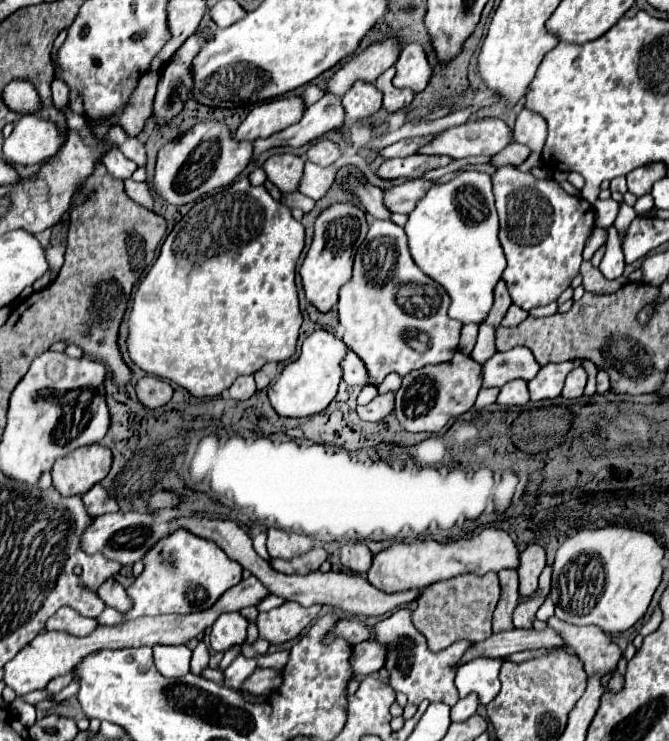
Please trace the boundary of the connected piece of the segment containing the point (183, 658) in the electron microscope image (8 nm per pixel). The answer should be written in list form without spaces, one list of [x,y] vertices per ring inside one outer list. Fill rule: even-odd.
[[[184,645],[154,647],[154,665],[164,677],[184,677],[190,673],[192,651]]]

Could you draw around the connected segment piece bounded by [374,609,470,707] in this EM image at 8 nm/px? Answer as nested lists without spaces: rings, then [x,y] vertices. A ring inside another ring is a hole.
[[[398,609],[392,617],[380,621],[374,627],[376,639],[390,647],[390,655],[386,659],[386,669],[390,671],[390,687],[394,691],[408,695],[408,703],[414,705],[420,705],[424,699],[428,699],[430,703],[440,701],[452,707],[458,701],[458,689],[454,685],[456,663],[460,661],[460,655],[464,655],[464,651],[470,647],[470,643],[466,641],[454,643],[446,651],[434,655],[426,647],[426,639],[422,639],[422,635],[418,635],[414,625],[410,623],[410,615],[412,615],[410,609]]]

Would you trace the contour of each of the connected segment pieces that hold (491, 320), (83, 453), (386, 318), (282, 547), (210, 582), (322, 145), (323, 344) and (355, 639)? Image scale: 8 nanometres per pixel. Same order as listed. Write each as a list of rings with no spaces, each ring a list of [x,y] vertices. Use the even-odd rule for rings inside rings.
[[[498,281],[496,287],[494,287],[494,307],[492,307],[486,323],[492,325],[492,327],[498,327],[510,305],[512,305],[512,301],[510,301],[510,295],[506,291],[506,283]]]
[[[100,443],[78,447],[56,459],[52,467],[54,487],[62,495],[84,495],[94,483],[100,483],[112,465],[112,451]]]
[[[390,219],[374,221],[368,229],[364,243],[356,251],[352,279],[340,287],[340,299],[338,299],[338,319],[340,325],[344,327],[342,339],[366,363],[368,385],[378,387],[388,373],[398,373],[400,377],[404,377],[426,365],[448,363],[452,359],[452,353],[458,349],[458,339],[462,329],[462,323],[448,317],[448,305],[450,305],[448,293],[414,265],[406,247],[404,229],[394,225]],[[414,333],[428,335],[428,345],[424,353],[418,353],[408,345],[408,337]]]
[[[268,529],[266,549],[268,549],[270,557],[292,559],[294,555],[302,555],[302,551],[308,551],[312,545],[314,545],[314,539],[308,535],[298,535],[298,533],[280,531],[280,529]]]
[[[174,529],[170,537],[156,543],[144,557],[144,571],[128,587],[128,595],[134,601],[130,615],[118,615],[114,609],[104,609],[96,621],[100,625],[110,625],[114,621],[136,619],[140,615],[164,615],[164,613],[196,613],[210,609],[224,591],[242,581],[242,567],[232,561],[226,553],[218,551],[218,545],[206,543],[188,531]]]
[[[318,139],[314,145],[308,147],[308,151],[304,153],[304,161],[316,163],[316,165],[330,165],[340,157],[340,147],[328,139]]]
[[[318,329],[302,343],[302,353],[298,359],[288,363],[278,381],[268,389],[268,399],[274,411],[280,417],[308,417],[324,411],[338,391],[338,383],[342,381],[342,371],[338,371],[338,363],[342,355],[350,351],[342,339],[334,333]]]
[[[352,617],[352,619],[342,619],[342,621],[338,621],[334,633],[332,633],[326,641],[334,639],[334,635],[342,635],[342,637],[344,637],[348,643],[352,643],[352,645],[358,645],[358,643],[368,641],[368,639],[372,637],[370,627],[368,627],[366,623],[354,619],[354,617]]]

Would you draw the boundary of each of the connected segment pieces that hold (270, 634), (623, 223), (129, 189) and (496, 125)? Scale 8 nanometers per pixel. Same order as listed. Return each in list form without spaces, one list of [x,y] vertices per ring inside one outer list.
[[[286,601],[282,607],[272,609],[268,613],[258,615],[258,631],[260,637],[278,645],[286,643],[300,635],[302,629],[306,629],[316,617],[322,605],[302,607],[300,603]]]
[[[620,201],[620,209],[618,209],[618,217],[616,217],[614,225],[616,225],[616,229],[618,229],[618,233],[620,233],[620,237],[622,237],[622,239],[624,239],[626,227],[628,227],[628,225],[630,225],[630,221],[632,221],[630,213],[634,213],[634,209],[632,209],[630,205],[626,205],[624,201]]]
[[[126,179],[124,183],[126,183],[126,193],[128,193],[128,197],[130,197],[132,201],[136,201],[138,205],[142,205],[142,207],[146,207],[148,211],[154,213],[154,199],[152,199],[150,187],[148,187],[146,183],[136,183],[136,181],[132,181],[132,179]]]
[[[476,119],[458,127],[450,127],[432,137],[420,155],[448,155],[464,159],[470,155],[496,155],[510,143],[510,127],[500,119]]]

